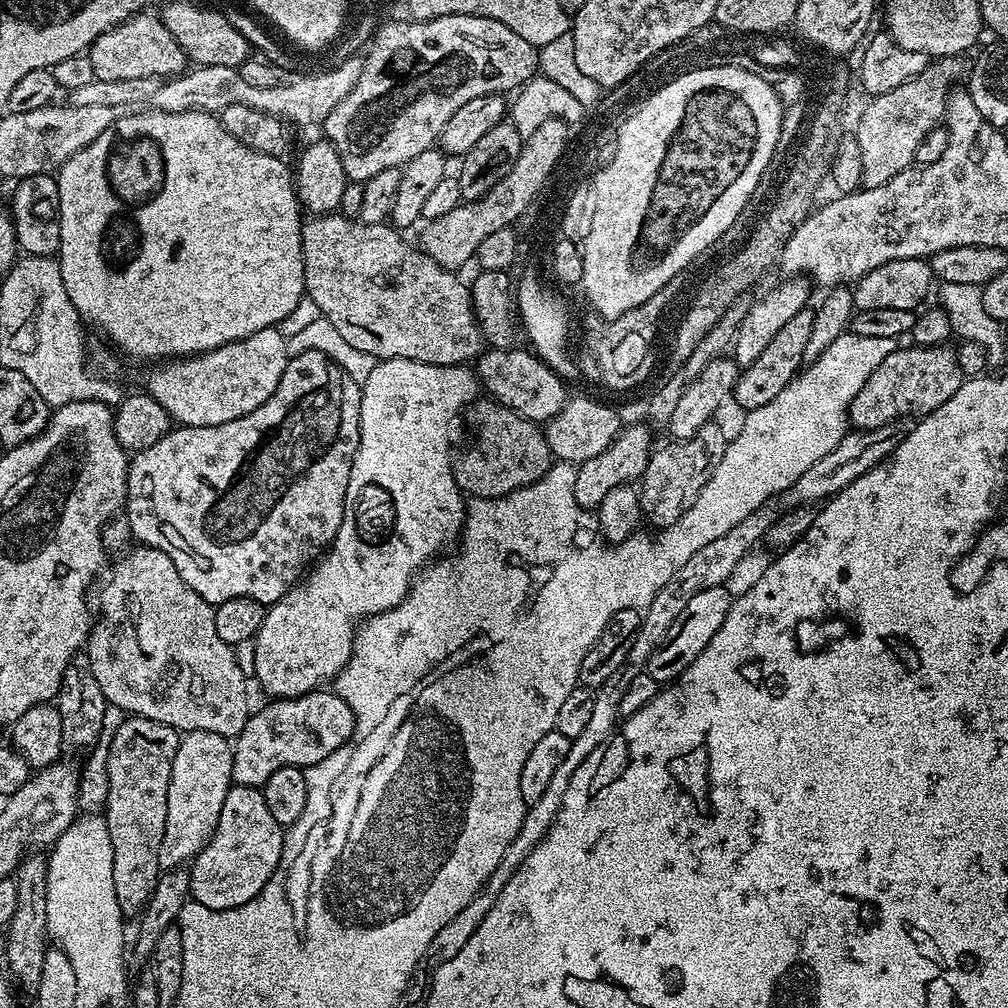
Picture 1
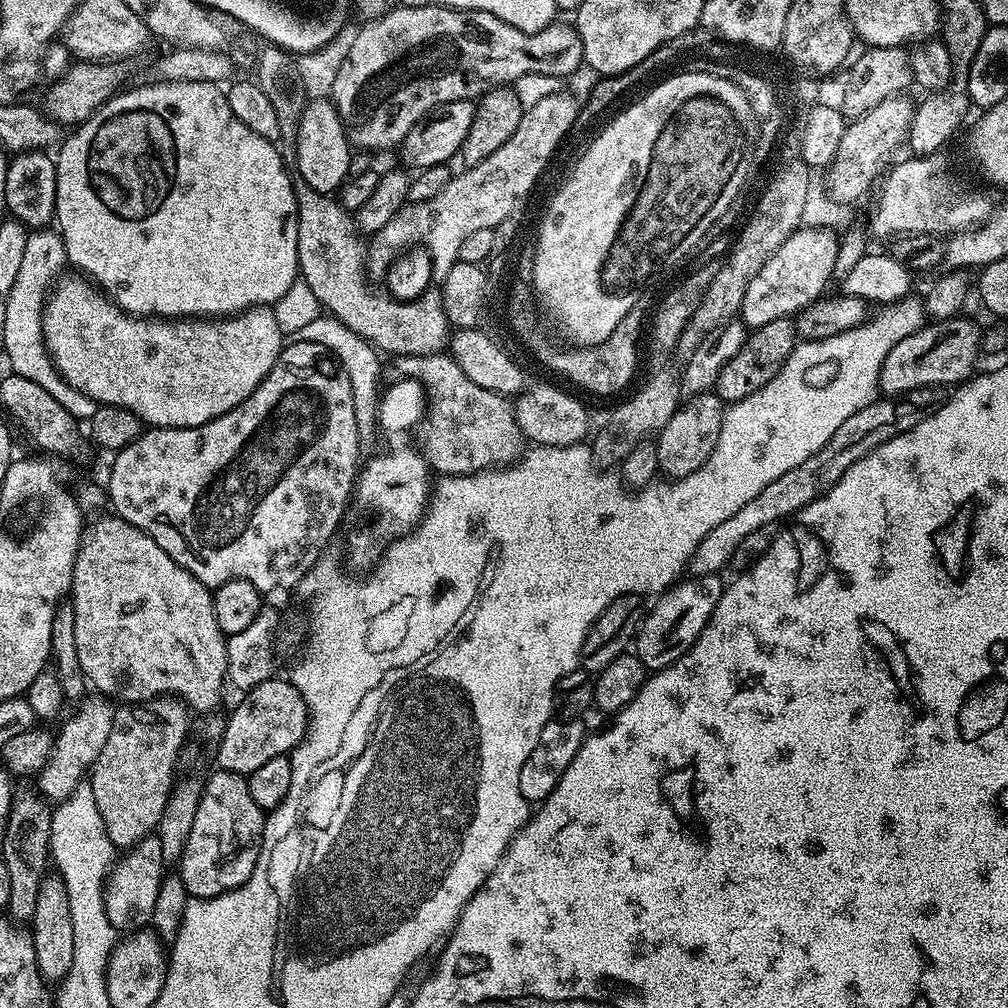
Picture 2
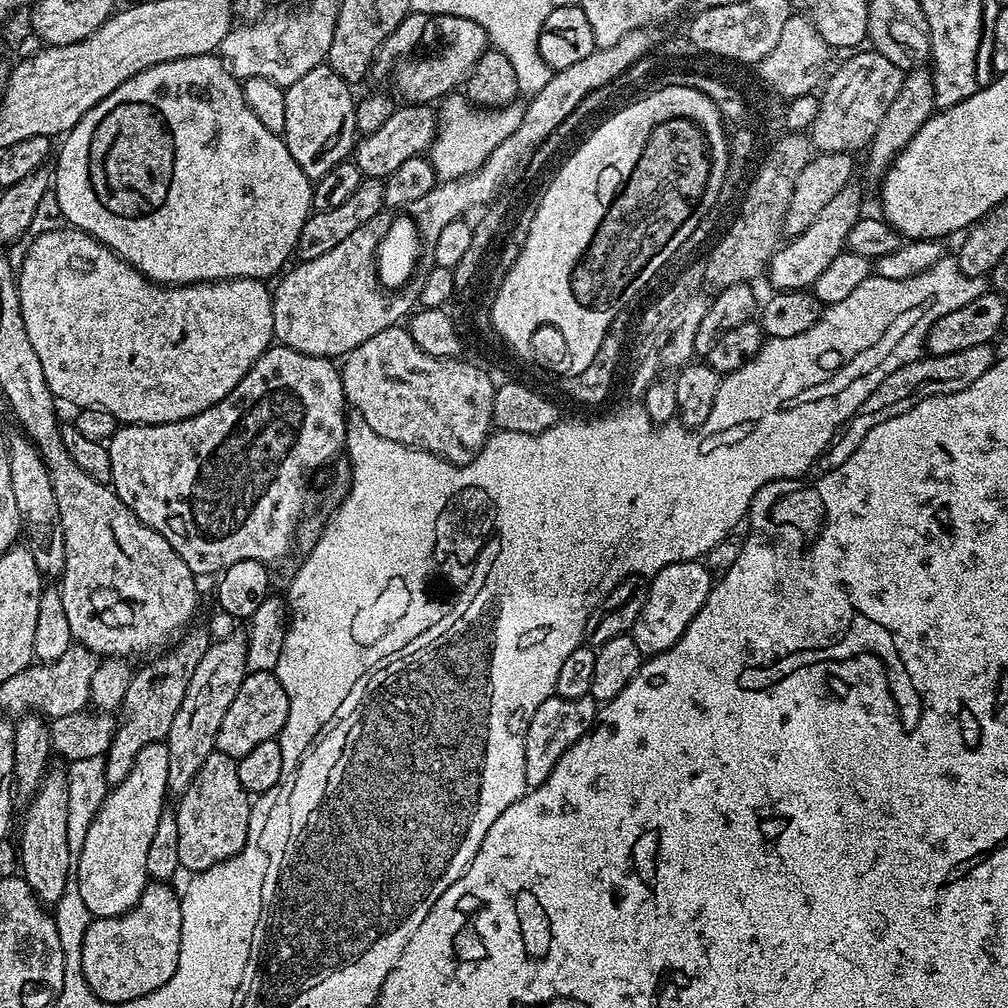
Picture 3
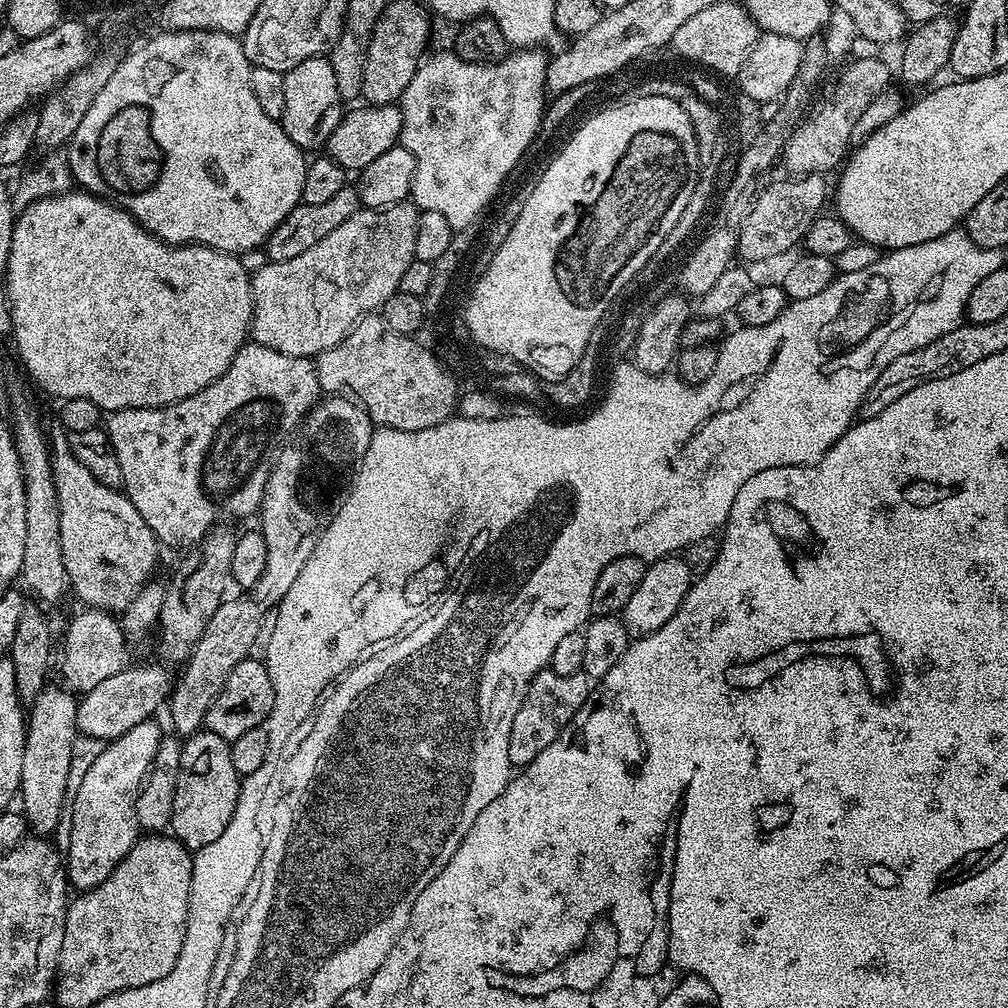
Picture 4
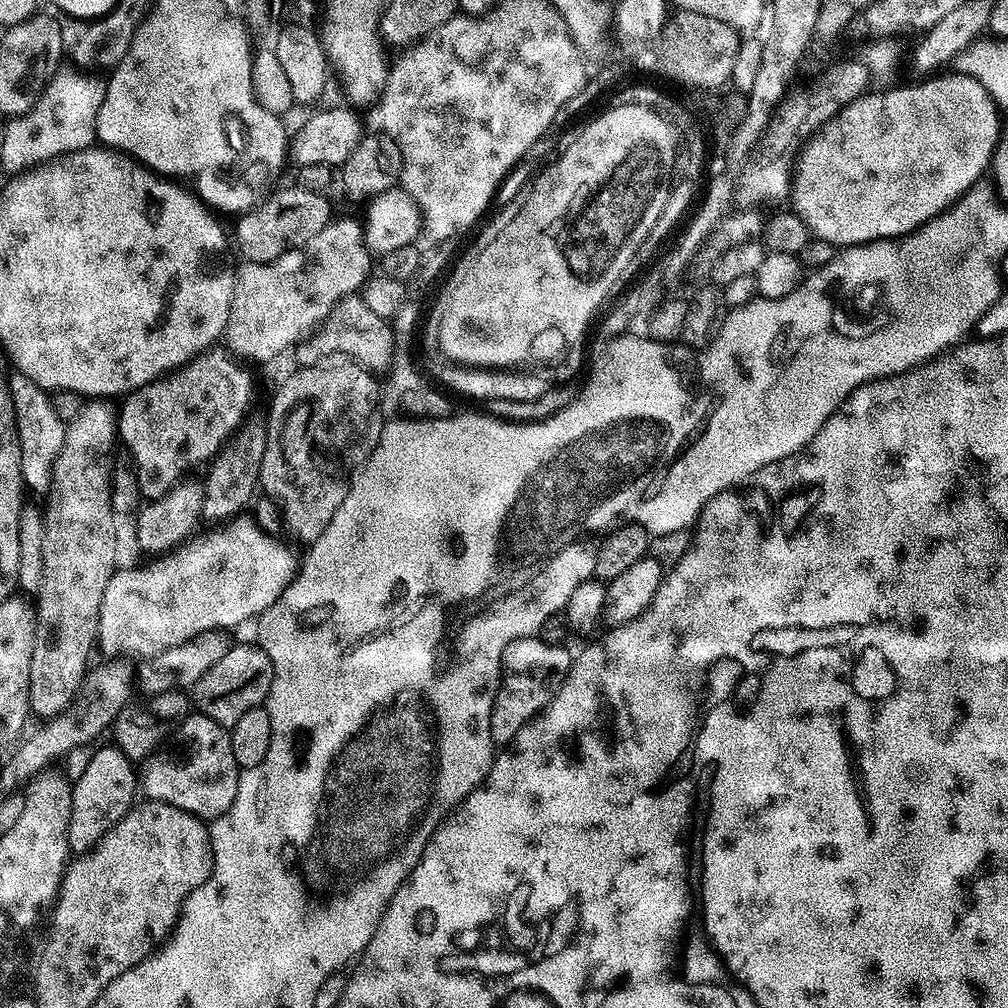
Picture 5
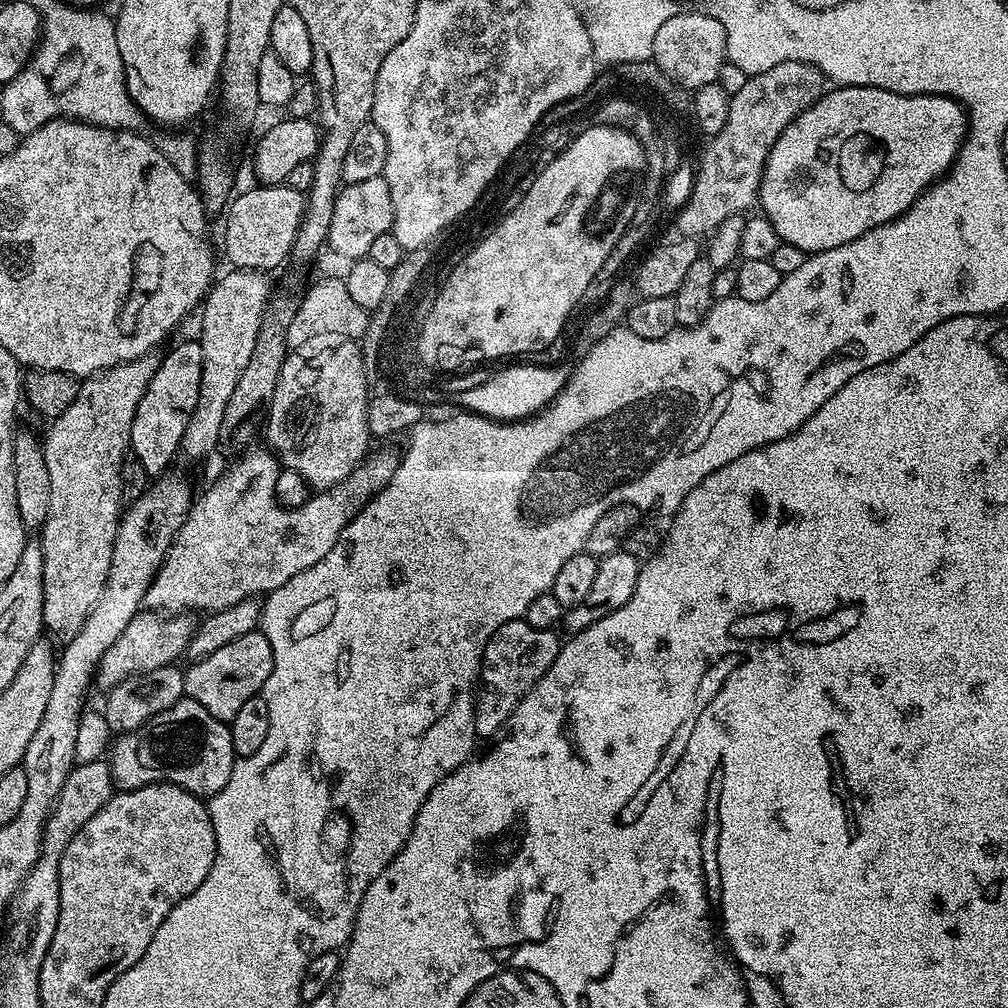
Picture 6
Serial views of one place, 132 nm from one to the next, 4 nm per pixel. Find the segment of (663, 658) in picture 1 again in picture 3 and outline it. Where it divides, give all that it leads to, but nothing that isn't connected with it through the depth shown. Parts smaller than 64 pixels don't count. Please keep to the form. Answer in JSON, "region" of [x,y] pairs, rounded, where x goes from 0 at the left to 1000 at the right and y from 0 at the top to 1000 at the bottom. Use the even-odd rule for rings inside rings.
{"region":[[[694,556],[669,558],[646,572],[641,597],[629,617],[625,630],[629,633],[629,641],[633,641],[636,652],[652,651],[654,647],[665,645],[673,633],[685,621],[688,609],[696,605],[700,593],[704,589],[708,572],[702,566],[701,559]]]}

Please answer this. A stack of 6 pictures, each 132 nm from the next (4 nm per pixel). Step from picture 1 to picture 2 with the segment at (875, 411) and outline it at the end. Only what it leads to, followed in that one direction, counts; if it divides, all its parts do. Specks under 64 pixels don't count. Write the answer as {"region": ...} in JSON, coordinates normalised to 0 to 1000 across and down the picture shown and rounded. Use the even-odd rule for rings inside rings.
{"region":[[[952,316],[921,319],[907,331],[895,335],[895,339],[879,351],[873,368],[873,389],[889,395],[906,387],[933,383],[929,381],[951,383],[957,380],[965,372],[968,356],[974,353],[974,325],[964,317]]]}

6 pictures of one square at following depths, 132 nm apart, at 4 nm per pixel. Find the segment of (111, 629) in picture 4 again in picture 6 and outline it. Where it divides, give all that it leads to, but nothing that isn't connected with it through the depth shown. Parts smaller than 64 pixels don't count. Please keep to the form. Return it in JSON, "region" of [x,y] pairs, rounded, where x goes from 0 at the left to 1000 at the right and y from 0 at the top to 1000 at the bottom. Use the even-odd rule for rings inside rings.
{"region":[[[265,443],[253,444],[231,455],[230,461],[199,492],[197,489],[191,495],[181,526],[177,526],[171,535],[169,546],[143,590],[143,599],[148,604],[160,609],[209,609],[224,605],[241,595],[258,593],[276,585],[276,581],[288,577],[292,569],[308,565],[312,558],[319,558],[319,554],[327,550],[331,538],[335,538],[339,526],[349,517],[349,513],[385,481],[387,474],[391,474],[395,459],[394,449],[370,447],[358,456],[349,471],[338,480],[316,490],[307,491],[300,502],[282,504],[274,493],[280,461]]]}

